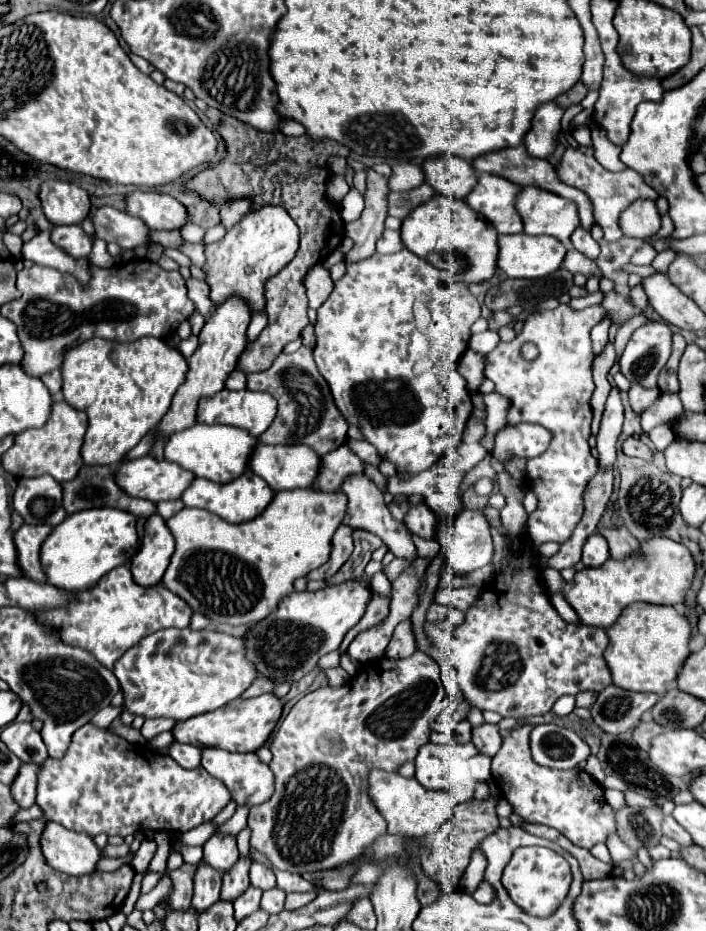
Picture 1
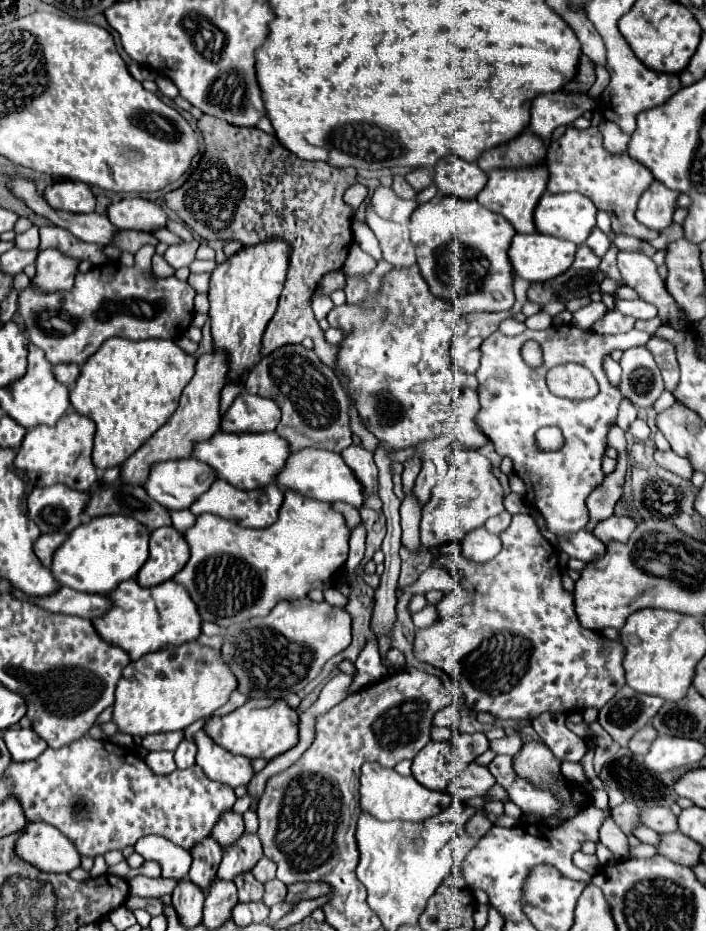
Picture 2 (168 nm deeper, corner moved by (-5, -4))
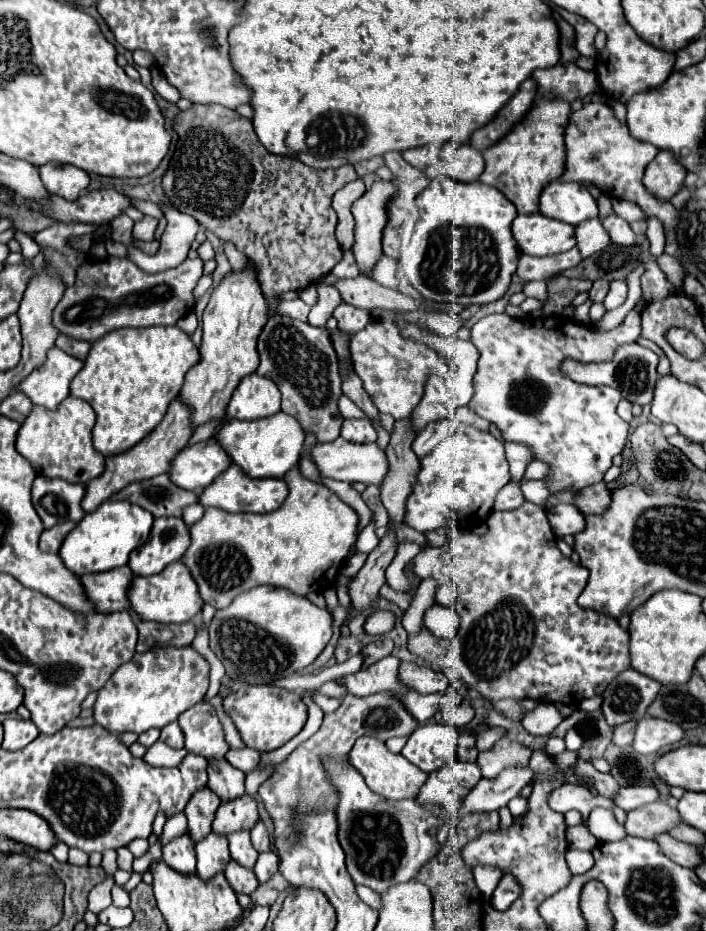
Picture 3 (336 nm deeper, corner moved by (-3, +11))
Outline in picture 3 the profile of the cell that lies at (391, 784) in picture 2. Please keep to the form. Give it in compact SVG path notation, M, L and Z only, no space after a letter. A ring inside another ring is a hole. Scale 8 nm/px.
M360 736L354 744L354 748L348 754L350 764L364 776L368 788L386 800L404 800L404 798L414 798L416 792L420 790L420 784L428 778L424 772L420 772L414 764L410 764L402 754L394 754L386 748L384 742L380 742L374 736Z

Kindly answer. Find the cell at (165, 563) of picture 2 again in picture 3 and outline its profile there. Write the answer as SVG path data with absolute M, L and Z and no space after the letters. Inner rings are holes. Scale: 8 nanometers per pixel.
M182 518L156 520L156 524L152 526L152 536L140 550L132 552L132 560L128 562L128 566L136 576L158 574L168 564L180 560L188 544L190 532Z

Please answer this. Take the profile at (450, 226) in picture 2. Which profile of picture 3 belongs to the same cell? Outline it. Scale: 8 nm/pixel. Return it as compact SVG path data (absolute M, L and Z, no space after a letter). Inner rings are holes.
M438 176L430 186L418 194L418 222L414 236L406 250L400 252L398 270L426 300L430 302L456 302L462 306L470 304L488 304L500 300L516 272L520 250L512 236L512 220L516 218L516 208L508 198L492 186L482 182L456 182L448 176ZM448 266L460 266L460 272L448 272Z

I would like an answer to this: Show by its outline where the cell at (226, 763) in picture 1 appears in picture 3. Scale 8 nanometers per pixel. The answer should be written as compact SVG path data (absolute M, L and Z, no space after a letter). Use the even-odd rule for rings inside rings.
M200 702L188 712L182 712L178 716L178 726L184 732L184 746L188 752L204 758L226 756L230 746L224 740L222 724L218 722L216 710L210 704Z

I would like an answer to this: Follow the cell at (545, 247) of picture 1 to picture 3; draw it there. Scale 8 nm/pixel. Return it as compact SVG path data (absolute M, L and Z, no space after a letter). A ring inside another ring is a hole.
M520 214L512 224L512 234L524 254L550 256L576 246L574 226L546 218L544 214Z

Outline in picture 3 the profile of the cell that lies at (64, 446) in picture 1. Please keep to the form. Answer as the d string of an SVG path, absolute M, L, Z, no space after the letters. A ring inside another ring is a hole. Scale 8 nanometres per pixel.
M68 396L58 410L34 406L18 430L18 452L32 464L36 474L86 484L104 472L104 456L92 446L96 416L86 400Z

